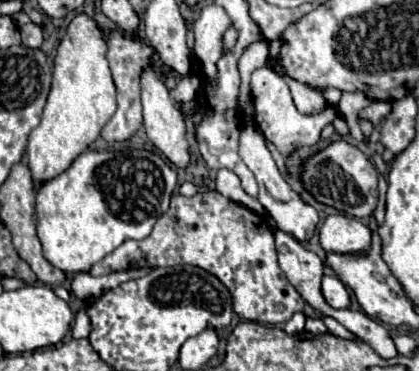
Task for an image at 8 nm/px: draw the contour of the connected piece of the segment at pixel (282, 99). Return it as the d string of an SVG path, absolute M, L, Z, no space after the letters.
M267 65L253 71L253 75L251 75L251 95L253 95L253 103L255 103L255 111L257 111L255 123L257 123L259 131L265 135L265 139L269 139L277 147L277 151L283 157L291 157L299 147L315 145L319 141L321 129L329 123L333 123L333 119L337 115L337 109L333 105L329 105L327 109L323 109L323 113L303 117L293 105L293 99L291 99L291 93L289 93L285 79L279 77Z

